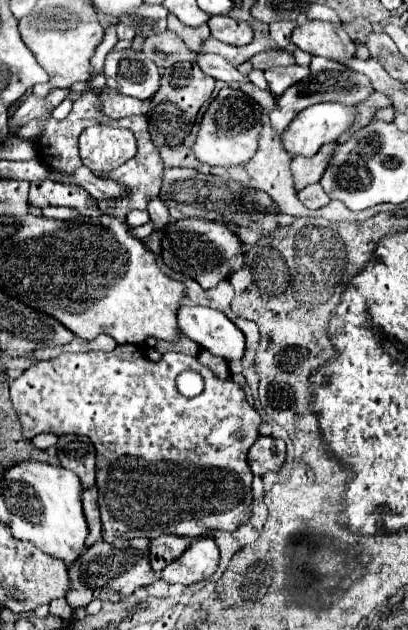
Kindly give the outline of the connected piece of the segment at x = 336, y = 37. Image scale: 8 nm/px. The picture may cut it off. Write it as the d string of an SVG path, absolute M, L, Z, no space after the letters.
M307 20L297 26L291 34L291 42L309 54L335 62L343 62L355 54L355 42L349 38L345 28L323 20Z

